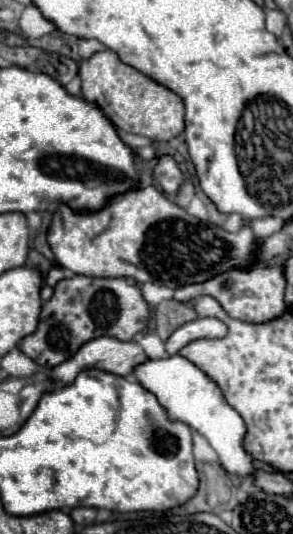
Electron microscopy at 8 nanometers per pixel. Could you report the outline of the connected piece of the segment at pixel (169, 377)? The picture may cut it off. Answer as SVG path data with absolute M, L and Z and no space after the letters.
M174 354L168 358L148 358L146 362L138 364L132 374L142 384L144 390L152 392L158 398L158 402L162 404L172 422L188 424L192 430L200 432L210 442L226 472L236 476L256 474L254 460L250 452L244 448L244 440L248 434L244 418L226 402L218 384L212 378L208 378L202 370L198 370L198 366Z

